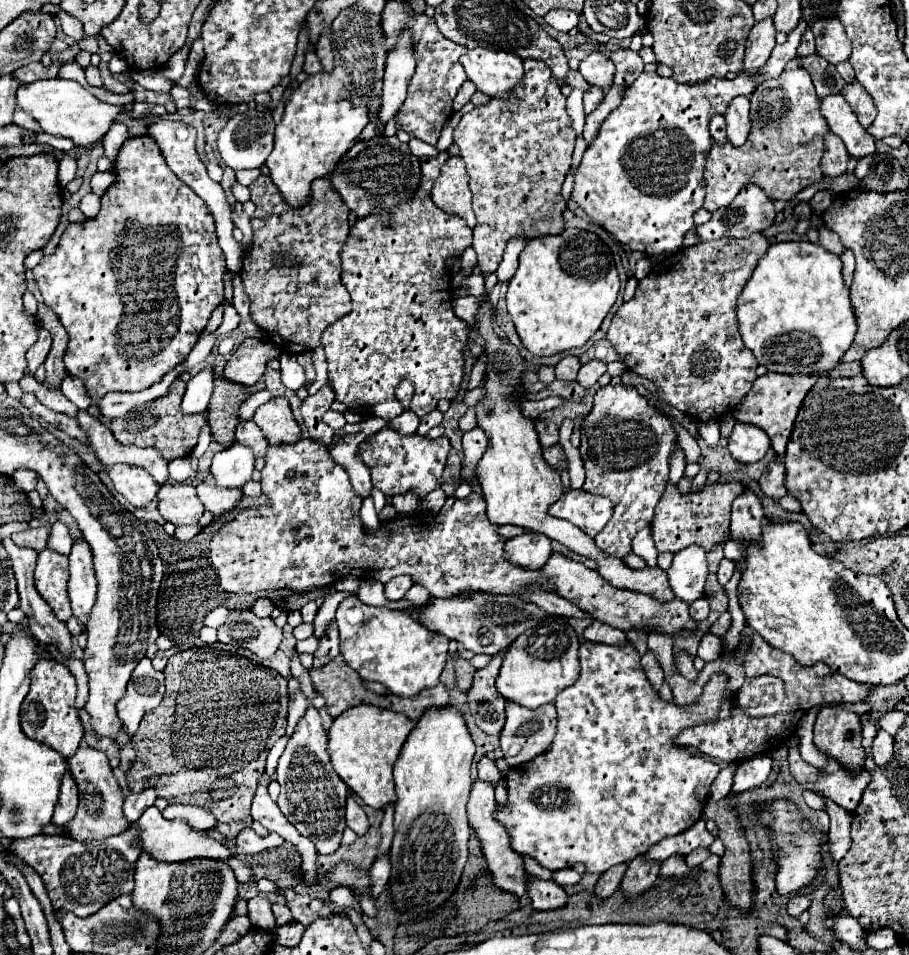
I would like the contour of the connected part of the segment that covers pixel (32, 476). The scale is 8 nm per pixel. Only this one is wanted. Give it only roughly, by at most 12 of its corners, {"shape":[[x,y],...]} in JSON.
{"shape":[[15,471],[12,480],[26,494],[35,490],[37,473]]}

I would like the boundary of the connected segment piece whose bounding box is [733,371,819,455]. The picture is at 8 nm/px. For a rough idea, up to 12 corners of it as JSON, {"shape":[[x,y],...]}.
{"shape":[[767,371],[735,407],[783,455],[819,375]]}

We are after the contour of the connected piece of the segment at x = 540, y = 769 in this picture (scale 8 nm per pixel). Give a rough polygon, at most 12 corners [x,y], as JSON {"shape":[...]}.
{"shape":[[581,643],[551,747],[507,773],[511,847],[633,861],[701,817],[721,767],[675,737],[729,677],[663,701]]}

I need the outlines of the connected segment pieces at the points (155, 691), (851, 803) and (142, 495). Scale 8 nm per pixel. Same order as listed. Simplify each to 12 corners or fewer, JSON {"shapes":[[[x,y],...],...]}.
{"shapes":[[[143,658],[117,705],[129,735],[161,703],[163,673]],[[829,759],[815,793],[853,813],[871,773]],[[113,465],[109,477],[133,505],[149,505],[159,485],[141,467]]]}

